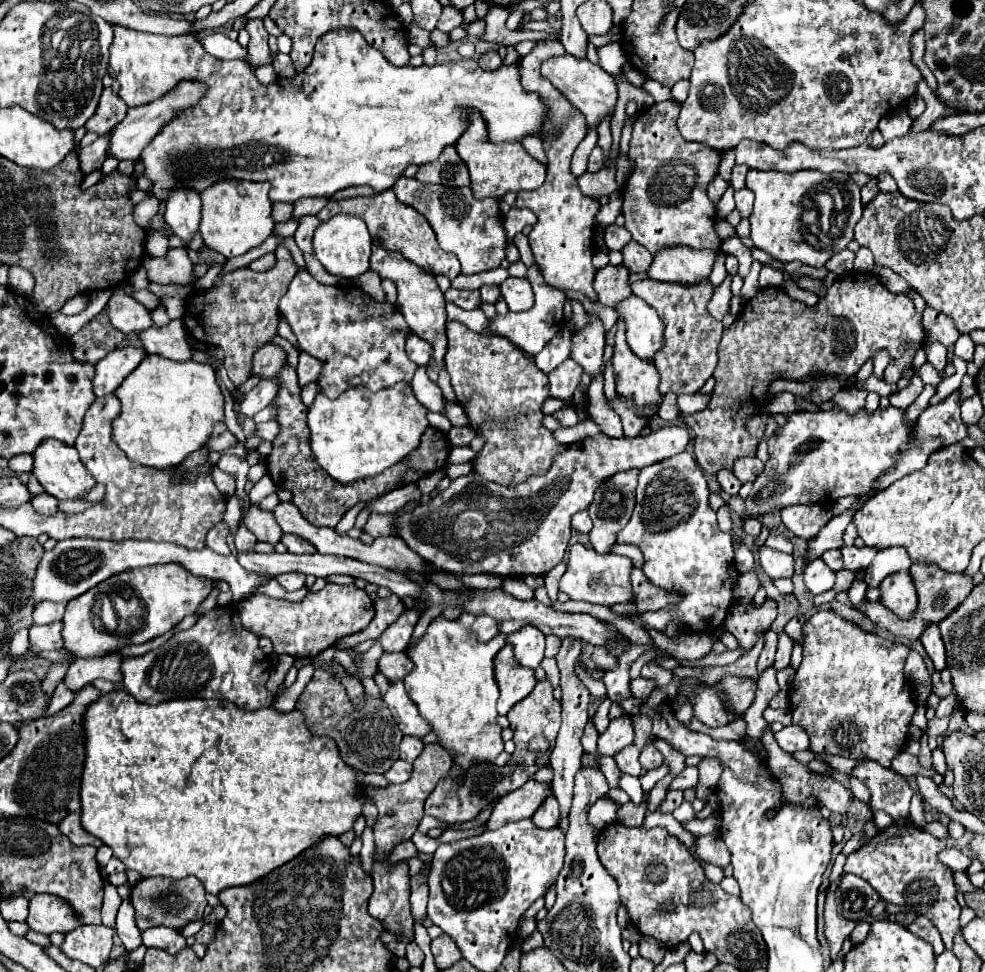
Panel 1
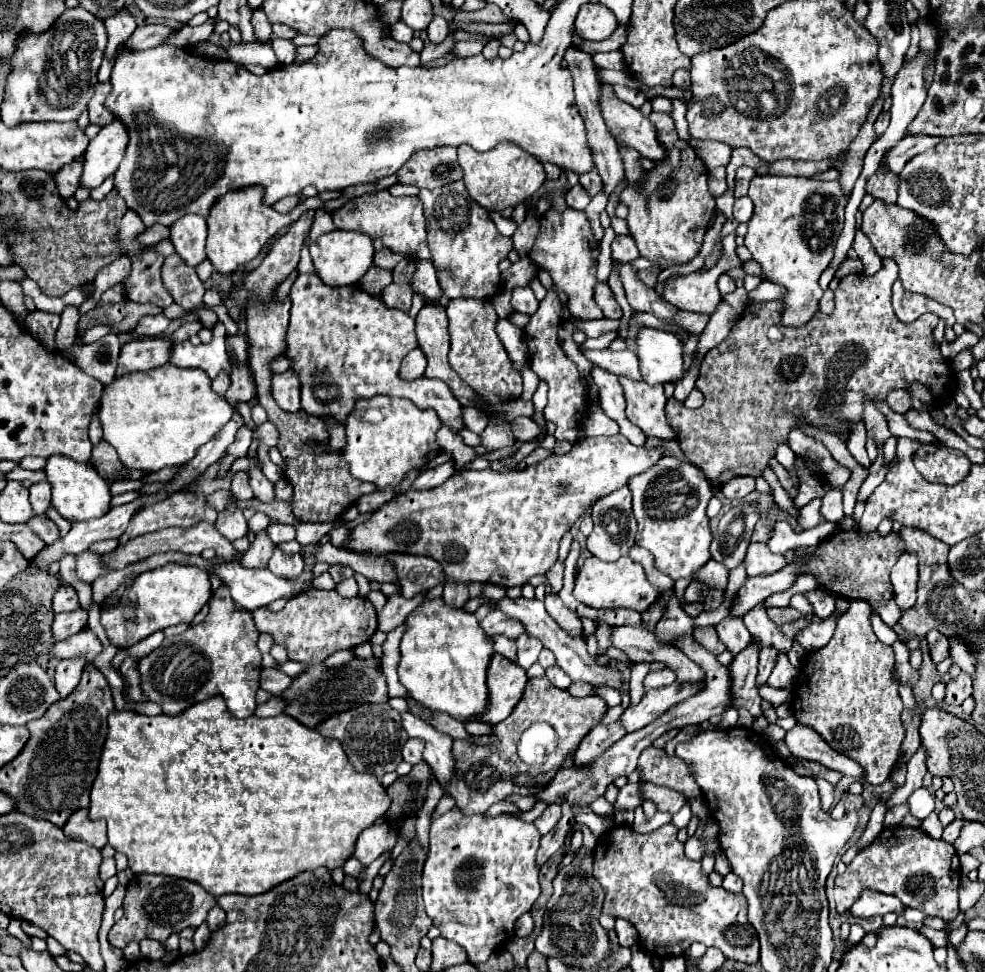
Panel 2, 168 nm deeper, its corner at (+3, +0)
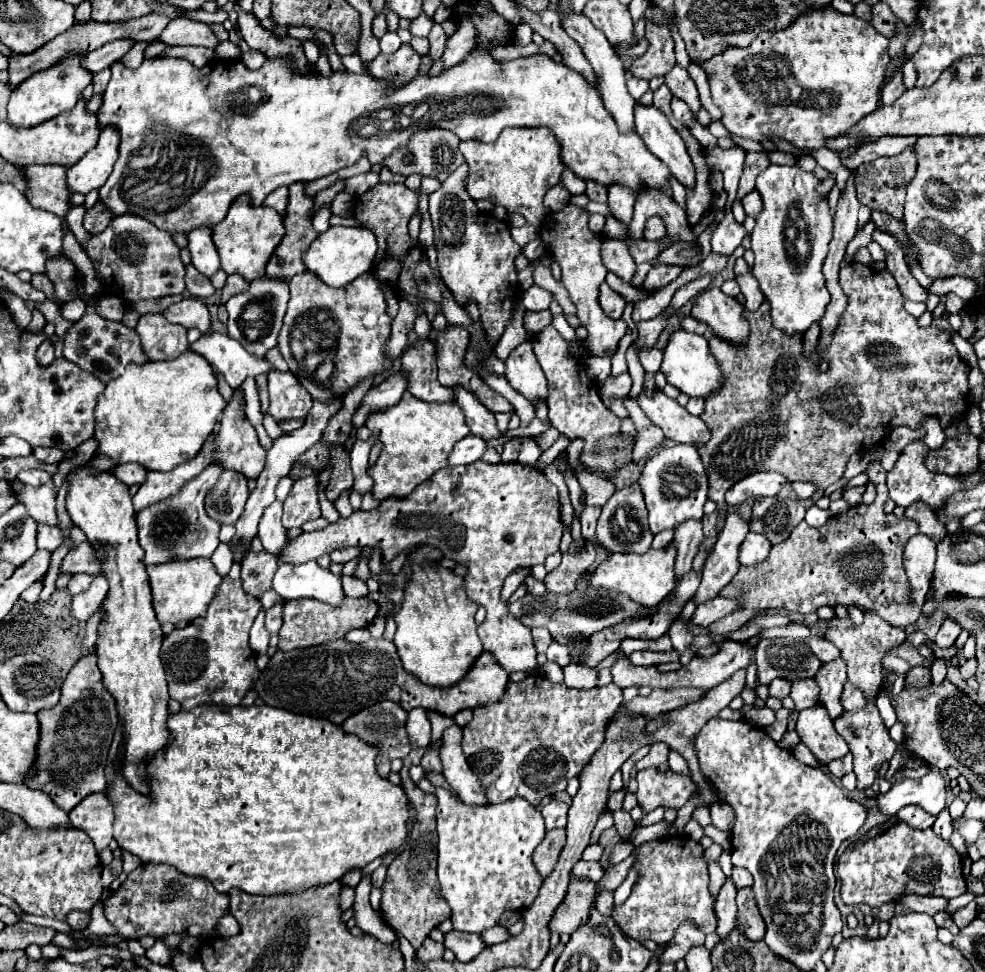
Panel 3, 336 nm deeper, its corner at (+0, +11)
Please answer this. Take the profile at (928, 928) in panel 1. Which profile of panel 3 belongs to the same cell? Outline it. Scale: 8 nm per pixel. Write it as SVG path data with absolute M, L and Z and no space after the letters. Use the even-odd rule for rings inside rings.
M938 912L936 916L934 916L934 920L936 920L936 924L938 926L942 926L942 928L948 928L954 936L960 932L960 928L954 924L954 920L952 920L952 916L948 914L948 912Z

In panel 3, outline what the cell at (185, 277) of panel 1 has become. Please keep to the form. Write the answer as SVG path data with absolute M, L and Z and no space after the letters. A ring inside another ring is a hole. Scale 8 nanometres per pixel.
M186 266L186 290L190 292L190 296L196 298L208 298L216 292L212 282L204 278L200 272L196 272L194 266Z

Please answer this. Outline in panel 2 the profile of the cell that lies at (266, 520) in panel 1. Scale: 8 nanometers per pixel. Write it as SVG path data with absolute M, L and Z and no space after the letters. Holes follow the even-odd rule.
M259 531L255 535L255 541L251 543L249 551L241 557L241 565L245 567L267 567L267 561L269 561L269 555L273 553L275 545L273 541L269 539L267 531Z

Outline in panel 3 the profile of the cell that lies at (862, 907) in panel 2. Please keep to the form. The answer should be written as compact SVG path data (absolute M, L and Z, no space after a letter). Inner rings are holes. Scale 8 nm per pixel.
M910 894L910 896L902 896L900 902L914 910L914 912L926 912L930 916L934 916L940 910L948 910L948 900L938 898L938 896L918 896L918 894Z

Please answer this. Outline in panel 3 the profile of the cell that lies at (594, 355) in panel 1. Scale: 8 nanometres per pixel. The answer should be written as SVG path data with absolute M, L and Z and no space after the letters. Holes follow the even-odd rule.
M626 398L624 406L628 408L630 418L638 430L638 438L636 438L636 444L632 450L632 462L640 464L640 462L648 460L648 456L652 456L666 438L664 438L664 432L646 418L646 414L638 408L638 404L634 400Z

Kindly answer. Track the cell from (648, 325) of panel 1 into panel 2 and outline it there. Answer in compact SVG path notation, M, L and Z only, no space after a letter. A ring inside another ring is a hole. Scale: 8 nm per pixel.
M641 327L635 335L639 371L645 383L665 385L683 375L683 347L667 331Z

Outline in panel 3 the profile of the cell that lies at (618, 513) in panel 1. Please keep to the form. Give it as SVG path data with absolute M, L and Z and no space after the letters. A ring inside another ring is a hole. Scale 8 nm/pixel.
M638 484L620 488L608 500L608 504L602 508L602 516L598 518L596 534L598 534L598 540L606 548L610 548L612 552L620 552L620 554L626 554L626 552L644 554L650 548L654 534L648 528L648 510L646 510L646 504L644 504L644 494L640 492Z

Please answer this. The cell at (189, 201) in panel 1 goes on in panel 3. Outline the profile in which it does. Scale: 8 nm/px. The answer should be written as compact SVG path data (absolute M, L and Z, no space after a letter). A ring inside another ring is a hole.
M198 228L188 234L188 250L192 254L192 264L206 278L220 270L220 256L212 242L212 232L208 228Z

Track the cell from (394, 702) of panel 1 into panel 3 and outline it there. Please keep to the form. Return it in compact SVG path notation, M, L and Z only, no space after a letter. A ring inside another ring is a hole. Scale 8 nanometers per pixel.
M456 724L448 726L442 736L442 748L440 748L440 760L442 760L442 774L446 776L452 790L464 800L464 804L490 804L486 798L486 788L480 784L478 776L470 770L460 742L462 742L462 728Z

